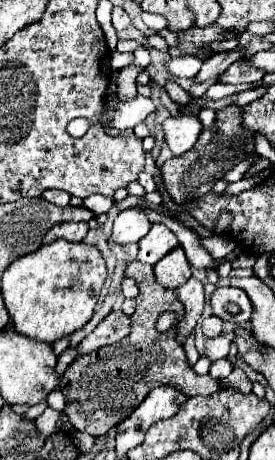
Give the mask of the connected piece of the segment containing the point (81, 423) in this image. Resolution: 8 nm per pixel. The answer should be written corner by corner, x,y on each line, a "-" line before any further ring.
138,261
128,263
124,277
136,281
140,293
136,297
136,311
130,317
130,335
126,335
116,345
100,347
88,355
80,355
68,365
60,379
60,391
66,399
64,413
70,423
84,433
100,437
124,421
152,391
156,385
176,385
188,397
210,395
220,389
220,383
210,375
196,375
186,363
184,349
178,341
178,329
170,327
166,333
156,331
156,319
164,311
176,315
176,323
184,319
184,305
176,299
174,291
164,289
156,279
150,265
140,265

